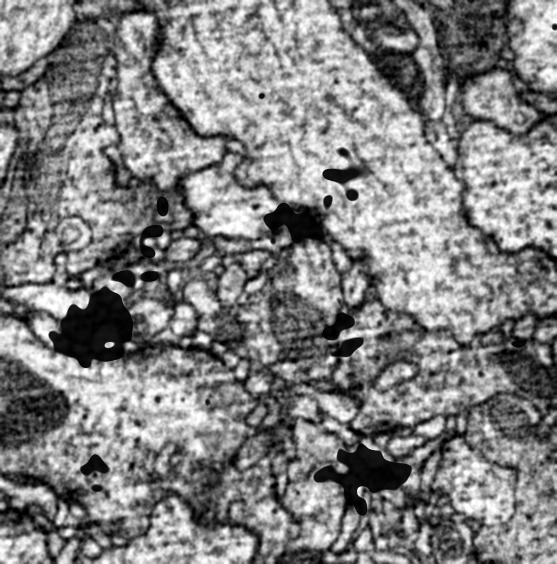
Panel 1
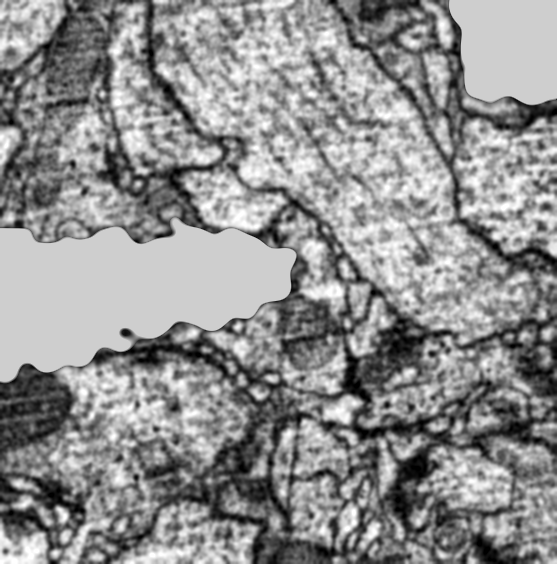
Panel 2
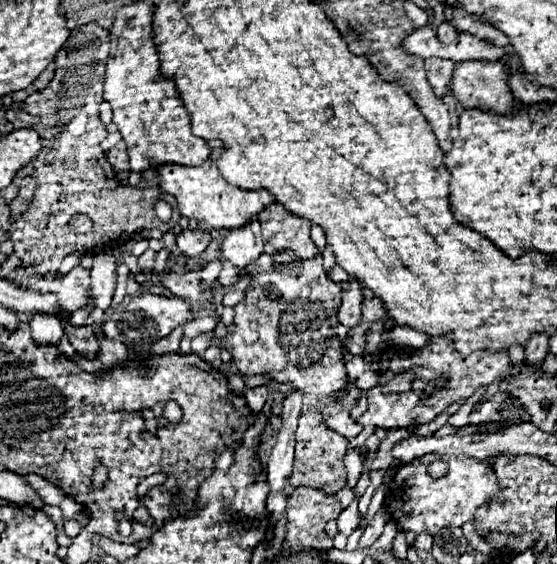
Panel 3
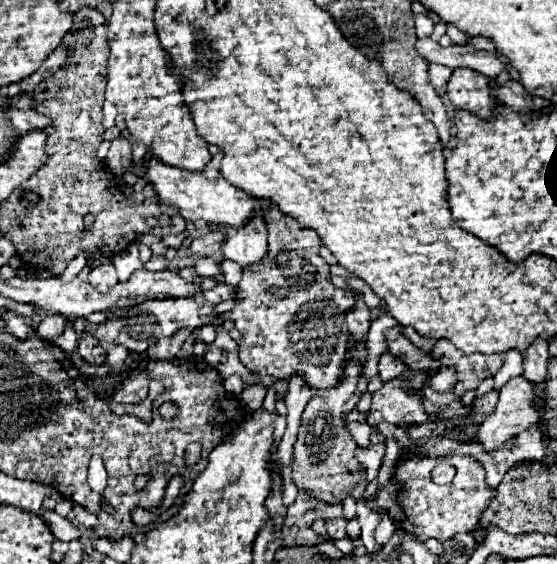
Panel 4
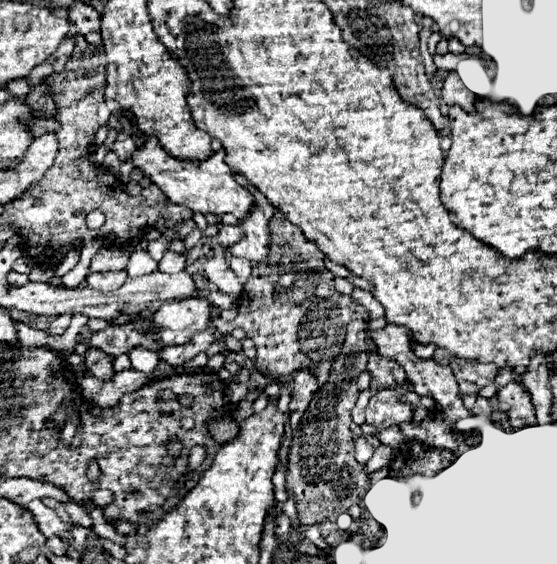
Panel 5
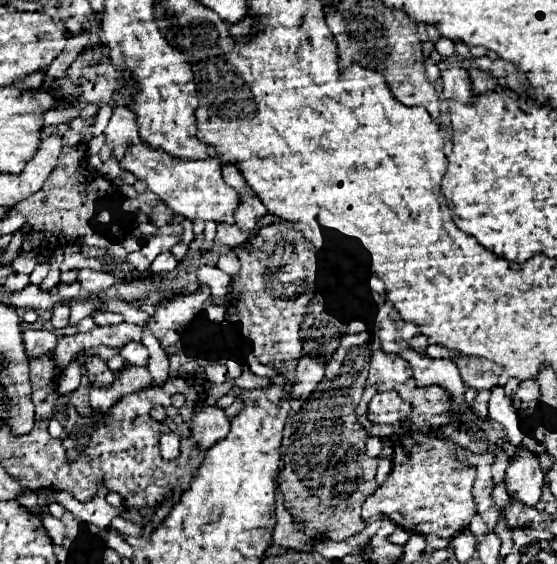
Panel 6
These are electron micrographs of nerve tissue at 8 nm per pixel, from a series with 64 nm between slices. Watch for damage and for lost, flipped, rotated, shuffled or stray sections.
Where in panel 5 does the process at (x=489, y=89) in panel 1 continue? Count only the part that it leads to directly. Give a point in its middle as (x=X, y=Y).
(x=457, y=89)

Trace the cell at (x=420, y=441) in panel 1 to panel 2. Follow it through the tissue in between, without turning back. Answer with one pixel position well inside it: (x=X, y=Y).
(x=408, y=446)

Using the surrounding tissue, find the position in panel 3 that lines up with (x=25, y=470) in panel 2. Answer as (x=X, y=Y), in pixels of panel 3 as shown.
(x=29, y=466)

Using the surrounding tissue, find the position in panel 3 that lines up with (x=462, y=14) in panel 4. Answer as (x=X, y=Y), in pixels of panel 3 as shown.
(x=465, y=7)

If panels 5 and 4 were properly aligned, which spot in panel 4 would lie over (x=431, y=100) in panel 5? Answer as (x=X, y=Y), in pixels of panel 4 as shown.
(x=432, y=97)

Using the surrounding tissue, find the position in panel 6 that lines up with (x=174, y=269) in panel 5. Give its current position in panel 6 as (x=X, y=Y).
(x=163, y=269)

